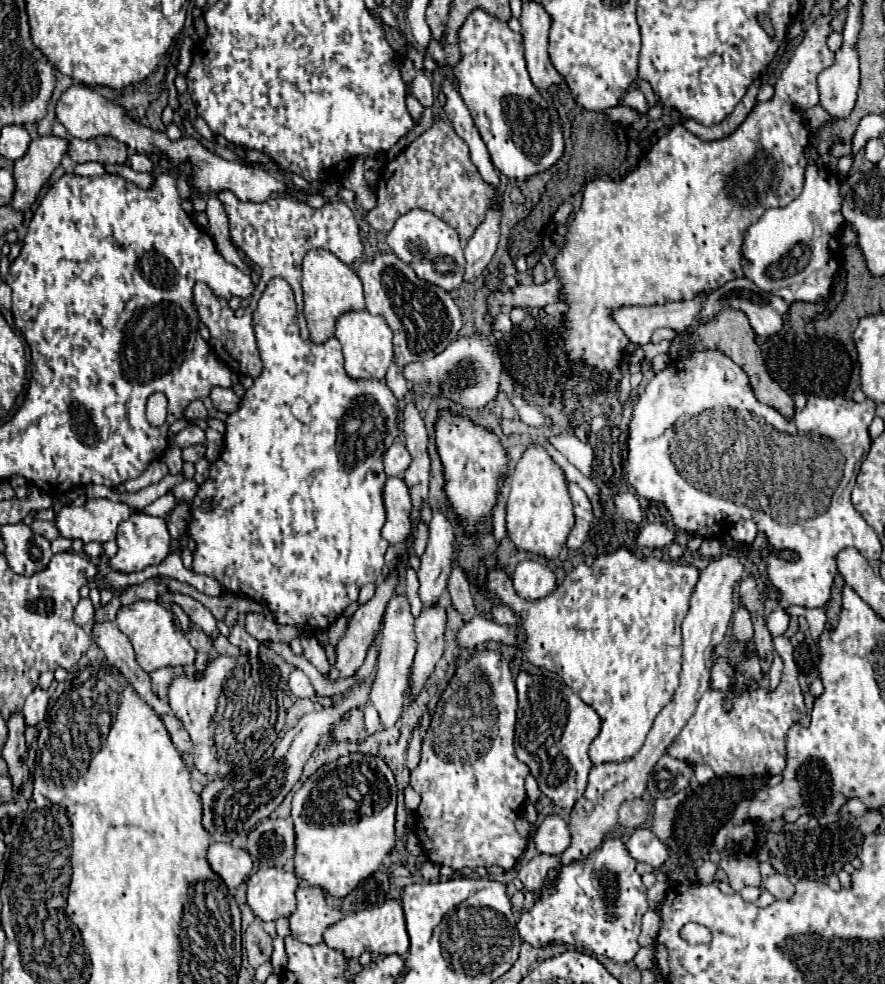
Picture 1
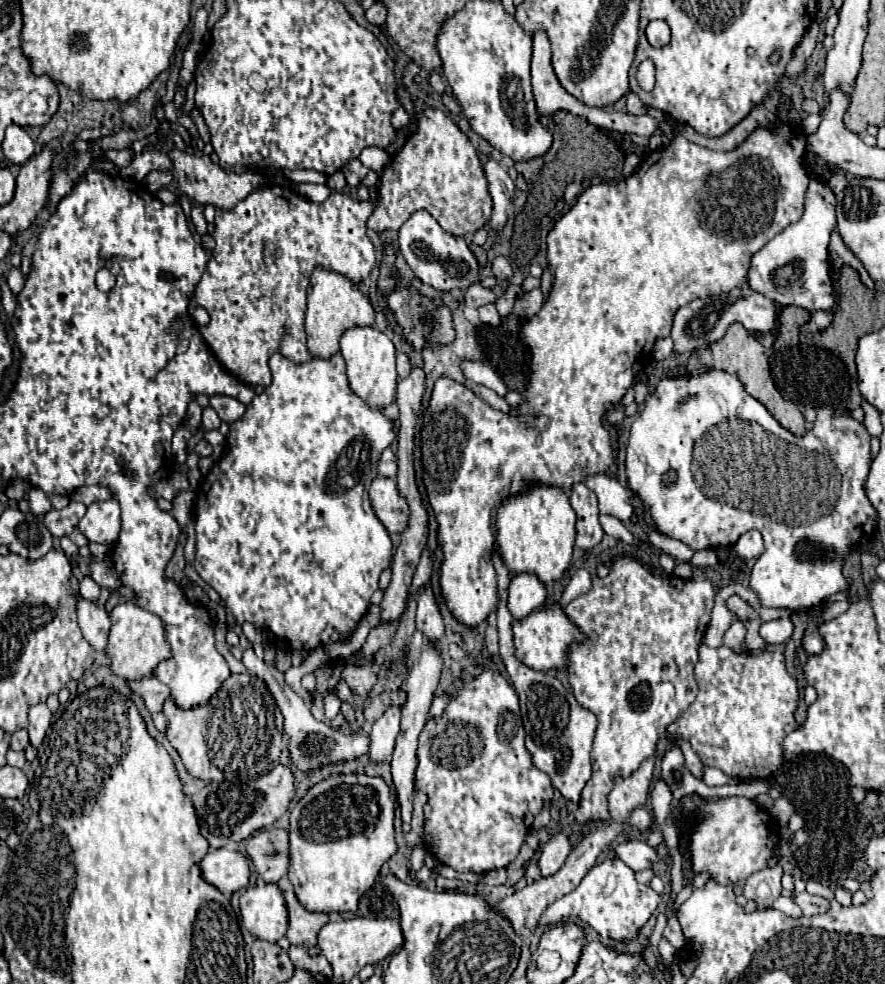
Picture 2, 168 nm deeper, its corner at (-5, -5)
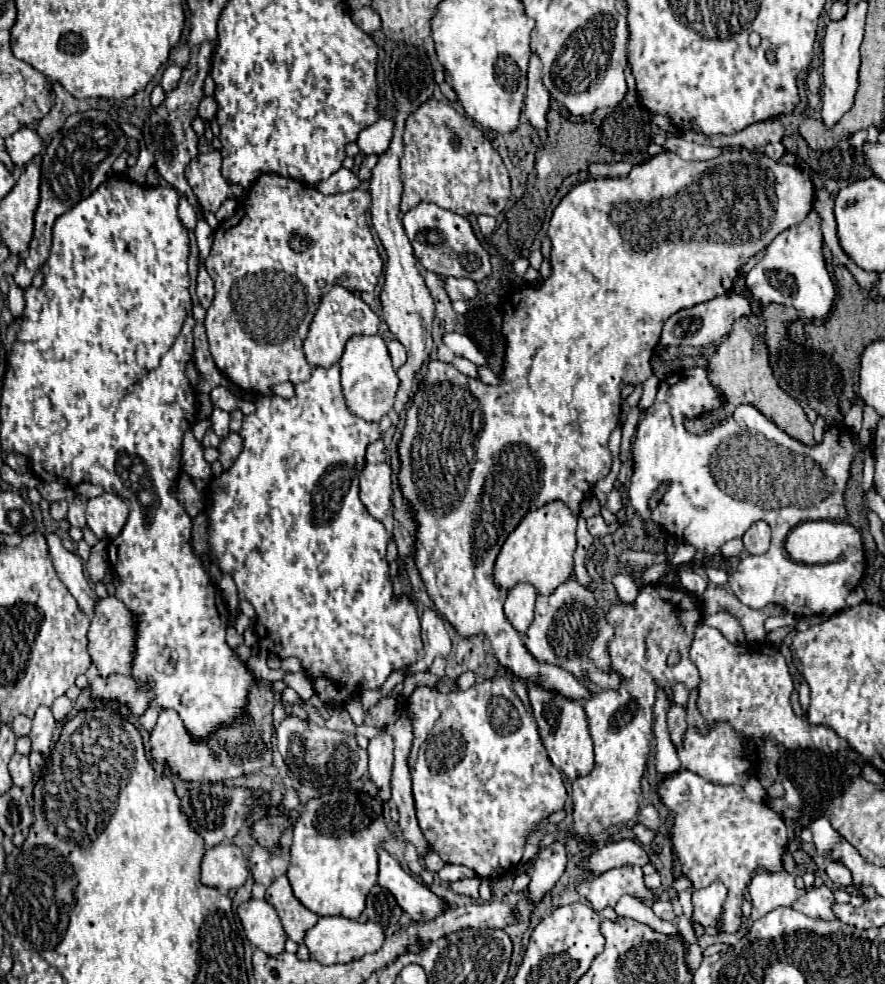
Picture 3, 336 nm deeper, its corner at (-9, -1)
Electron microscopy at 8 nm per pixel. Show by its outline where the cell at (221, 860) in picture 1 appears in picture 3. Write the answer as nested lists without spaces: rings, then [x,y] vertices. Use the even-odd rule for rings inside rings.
[[[219,844],[205,852],[201,882],[217,890],[241,888],[249,878],[249,864],[235,844]]]

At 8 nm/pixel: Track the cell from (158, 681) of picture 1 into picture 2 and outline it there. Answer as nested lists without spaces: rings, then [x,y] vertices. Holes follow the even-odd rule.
[[[153,674],[151,676],[143,676],[141,680],[131,680],[127,682],[129,688],[143,698],[147,710],[151,714],[155,712],[161,712],[163,708],[163,702],[169,698],[169,688],[165,684],[161,684]]]

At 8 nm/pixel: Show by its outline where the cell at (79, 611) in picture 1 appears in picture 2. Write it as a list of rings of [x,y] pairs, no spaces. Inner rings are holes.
[[[85,576],[79,584],[79,592],[83,598],[87,600],[97,600],[99,598],[99,586],[95,584],[95,580],[91,576]]]

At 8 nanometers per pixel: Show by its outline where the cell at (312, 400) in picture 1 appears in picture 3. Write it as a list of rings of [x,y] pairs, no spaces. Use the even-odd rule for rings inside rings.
[[[333,364],[329,368],[315,368],[313,376],[301,384],[295,386],[295,396],[293,398],[281,398],[281,396],[261,396],[255,400],[255,412],[243,418],[243,426],[239,430],[239,436],[243,438],[243,450],[233,462],[231,468],[223,470],[219,478],[213,478],[209,482],[211,492],[207,496],[207,538],[209,538],[209,550],[217,558],[217,564],[223,574],[229,574],[235,584],[237,584],[237,594],[241,600],[249,600],[257,612],[257,622],[263,622],[265,626],[265,636],[275,644],[275,654],[279,658],[289,658],[297,656],[303,664],[303,668],[309,672],[309,676],[323,676],[323,678],[313,678],[313,688],[317,696],[329,704],[343,704],[351,698],[359,698],[361,688],[381,688],[387,676],[393,670],[399,670],[407,666],[409,662],[413,664],[421,652],[421,628],[419,628],[419,616],[417,616],[417,606],[407,604],[407,596],[397,602],[393,600],[393,586],[389,582],[389,564],[385,560],[385,550],[391,540],[391,534],[385,530],[385,526],[379,520],[373,520],[369,512],[365,512],[365,506],[361,504],[359,498],[359,476],[367,464],[365,452],[367,446],[373,444],[375,440],[381,438],[379,422],[367,422],[357,418],[355,414],[349,412],[345,398],[343,398],[343,388],[341,388],[341,370],[339,364]]]

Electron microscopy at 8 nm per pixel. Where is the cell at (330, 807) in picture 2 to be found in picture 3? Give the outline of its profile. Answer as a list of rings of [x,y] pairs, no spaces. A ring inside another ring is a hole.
[[[331,790],[321,804],[311,798],[293,826],[291,862],[287,878],[297,900],[317,916],[357,918],[365,898],[377,882],[377,850],[389,838],[383,804],[359,790]]]

